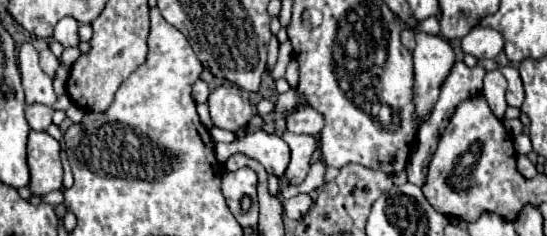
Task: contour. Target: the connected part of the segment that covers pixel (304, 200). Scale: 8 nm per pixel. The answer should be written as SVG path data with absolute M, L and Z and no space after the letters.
M301 193L301 195L295 195L295 197L287 199L285 205L283 205L283 209L285 209L285 215L289 219L301 219L311 209L311 203L313 203L311 197Z

